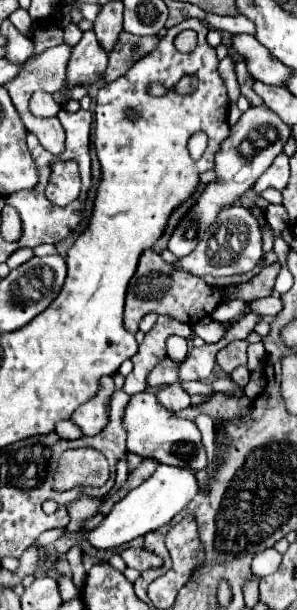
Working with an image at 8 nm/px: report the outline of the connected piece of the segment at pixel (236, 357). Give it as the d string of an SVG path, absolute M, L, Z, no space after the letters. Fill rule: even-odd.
M234 340L234 342L230 342L226 348L222 348L222 350L218 352L218 356L216 356L220 368L230 374L230 372L232 372L234 368L238 368L240 364L244 366L246 360L248 360L248 358L246 358L246 346L248 346L246 340Z

